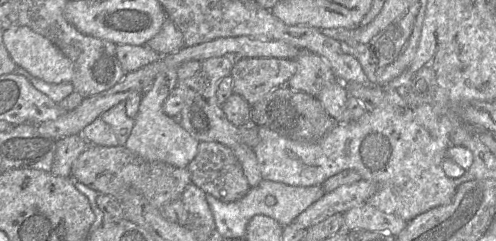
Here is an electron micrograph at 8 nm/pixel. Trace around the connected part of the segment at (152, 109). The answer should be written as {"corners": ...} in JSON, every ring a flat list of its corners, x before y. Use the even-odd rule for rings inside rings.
{"corners":[[170,68,159,73,149,88,143,92,134,118,134,126,125,147,146,161,163,162,177,168,187,168,197,154,199,142,172,117,163,112,163,103,177,83,177,68]]}

